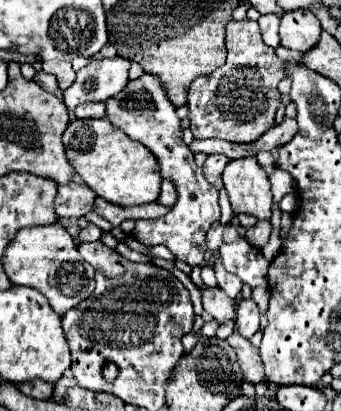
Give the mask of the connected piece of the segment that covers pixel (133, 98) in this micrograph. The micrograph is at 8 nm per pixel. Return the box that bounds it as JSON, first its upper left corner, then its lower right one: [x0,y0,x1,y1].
[105,73,221,267]

